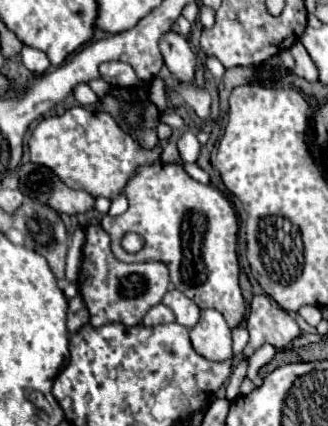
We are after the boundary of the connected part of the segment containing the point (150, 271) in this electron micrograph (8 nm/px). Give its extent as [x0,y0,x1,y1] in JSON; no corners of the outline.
[78,226,170,326]

